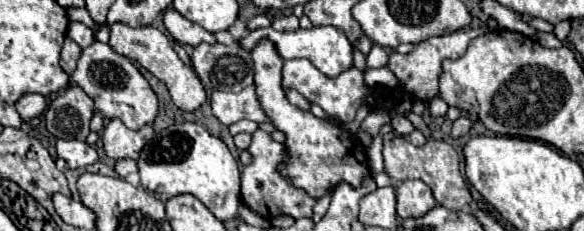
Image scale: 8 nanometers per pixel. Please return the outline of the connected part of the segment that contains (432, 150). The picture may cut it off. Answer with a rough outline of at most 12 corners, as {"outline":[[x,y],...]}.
{"outline":[[383,140],[385,172],[423,180],[449,210],[469,206],[459,154],[443,140]]}

